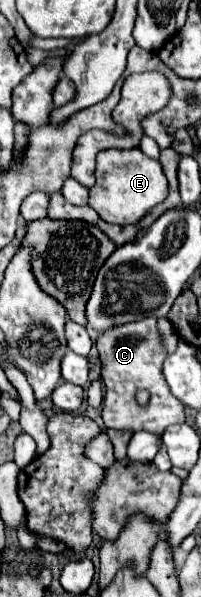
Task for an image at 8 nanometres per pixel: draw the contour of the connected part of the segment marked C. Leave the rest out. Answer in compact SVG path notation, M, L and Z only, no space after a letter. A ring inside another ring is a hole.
M144 318L138 322L116 326L96 340L96 348L102 362L102 382L106 386L102 410L104 422L116 422L116 430L146 430L156 436L162 436L170 424L184 422L184 404L170 392L170 386L166 384L162 374L162 362L168 352L160 342L156 318ZM138 390L150 392L148 404L140 406L136 402Z

